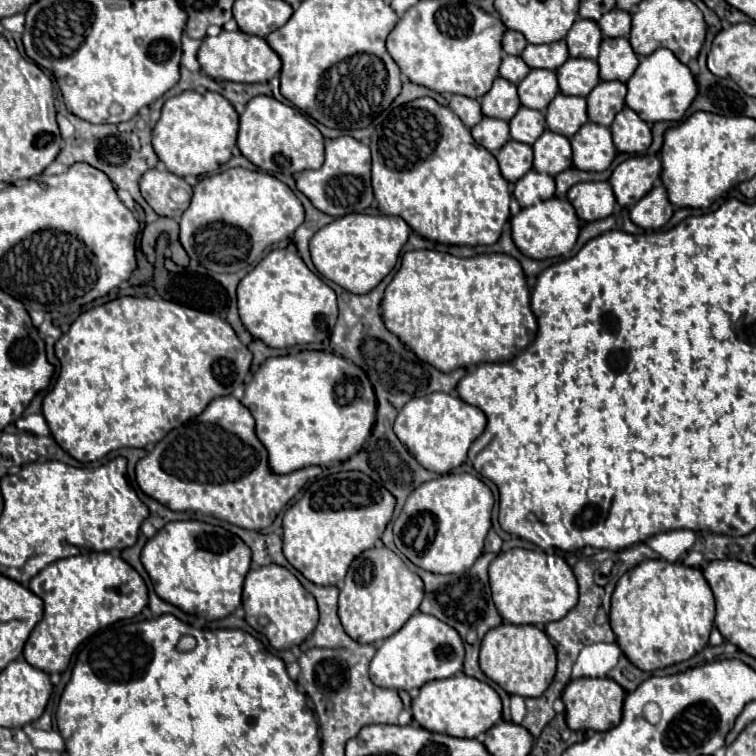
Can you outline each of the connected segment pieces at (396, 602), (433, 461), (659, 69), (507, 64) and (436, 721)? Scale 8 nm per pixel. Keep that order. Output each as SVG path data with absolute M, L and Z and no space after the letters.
M366 549L358 555L344 579L338 599L338 617L344 631L358 643L376 643L394 635L418 611L424 597L422 579L390 549Z
M430 393L408 401L394 421L396 437L408 447L416 461L420 461L424 469L440 475L450 473L466 461L468 447L484 431L484 427L486 415L478 407L468 405L460 397L448 393Z
M658 49L656 53L642 57L638 69L628 79L626 85L628 85L626 105L630 109L636 109L636 113L640 113L640 117L644 117L644 121L648 121L648 123L680 121L698 93L694 75L690 73L690 69L684 63L680 63L674 57L674 53L670 49Z
M504 55L502 63L500 63L500 77L512 81L512 83L520 83L526 75L528 75L530 67L522 61L522 57L512 57L512 55Z
M464 673L448 677L448 679L436 679L428 681L420 687L420 693L416 699L412 699L412 717L418 725L422 725L428 731L444 733L450 737L478 737L480 733L486 733L492 725L496 725L502 717L502 703L498 693L488 685L474 677L468 677Z

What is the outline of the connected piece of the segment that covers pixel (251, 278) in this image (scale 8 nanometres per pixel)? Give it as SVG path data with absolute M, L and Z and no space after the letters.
M288 245L286 249L272 249L238 283L238 313L254 339L282 349L328 339L336 325L338 307L336 293L306 267L296 247Z

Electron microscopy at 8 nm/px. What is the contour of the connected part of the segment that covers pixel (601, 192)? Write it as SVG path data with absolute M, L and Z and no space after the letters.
M590 181L590 183L576 183L568 191L568 201L576 209L578 219L582 221L596 221L604 219L614 209L614 191L606 181Z

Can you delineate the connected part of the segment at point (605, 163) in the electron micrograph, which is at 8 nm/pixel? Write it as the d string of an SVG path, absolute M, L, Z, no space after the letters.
M588 121L570 139L572 163L580 171L606 171L616 157L612 133L608 127Z

